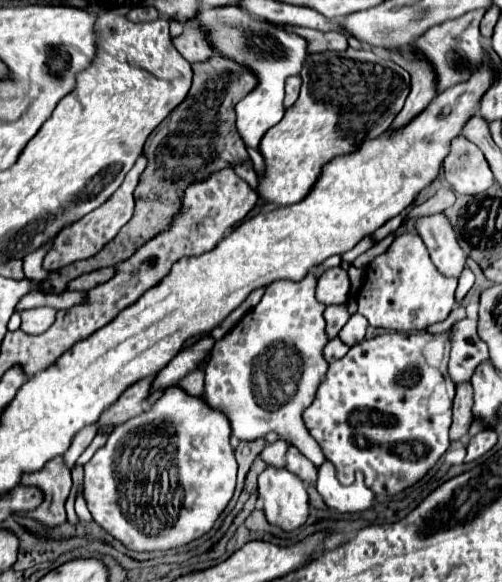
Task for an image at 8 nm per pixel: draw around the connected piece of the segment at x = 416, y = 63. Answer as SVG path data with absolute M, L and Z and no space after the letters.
M390 51L392 59L402 65L404 69L410 71L412 75L412 91L404 103L404 109L396 115L390 131L402 129L404 125L408 125L408 121L416 119L428 105L430 101L436 97L436 81L434 81L434 71L432 67L418 55L412 55L408 51Z

